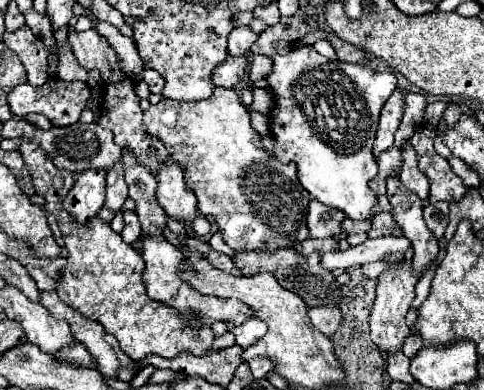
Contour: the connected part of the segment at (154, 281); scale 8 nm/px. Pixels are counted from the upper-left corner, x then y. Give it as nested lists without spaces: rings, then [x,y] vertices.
[[[142,237],[142,241],[144,241],[142,257],[144,257],[144,263],[146,263],[146,269],[144,269],[146,293],[150,295],[150,299],[160,301],[160,303],[176,309],[178,317],[184,321],[184,325],[188,325],[192,329],[212,327],[216,321],[240,325],[246,319],[254,317],[254,311],[246,303],[242,303],[238,299],[218,299],[214,295],[202,295],[192,285],[188,285],[182,279],[182,273],[180,273],[180,265],[184,261],[184,255],[166,237],[162,237],[162,239]]]

